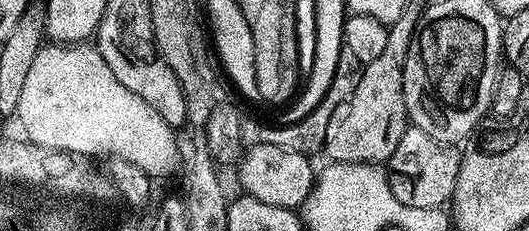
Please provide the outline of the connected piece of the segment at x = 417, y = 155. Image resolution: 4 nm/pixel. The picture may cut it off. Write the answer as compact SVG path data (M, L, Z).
M407 125L388 161L390 187L396 200L408 208L445 207L454 197L456 178L462 164L460 154L454 150L457 149L453 145L432 140L432 136L419 126Z

